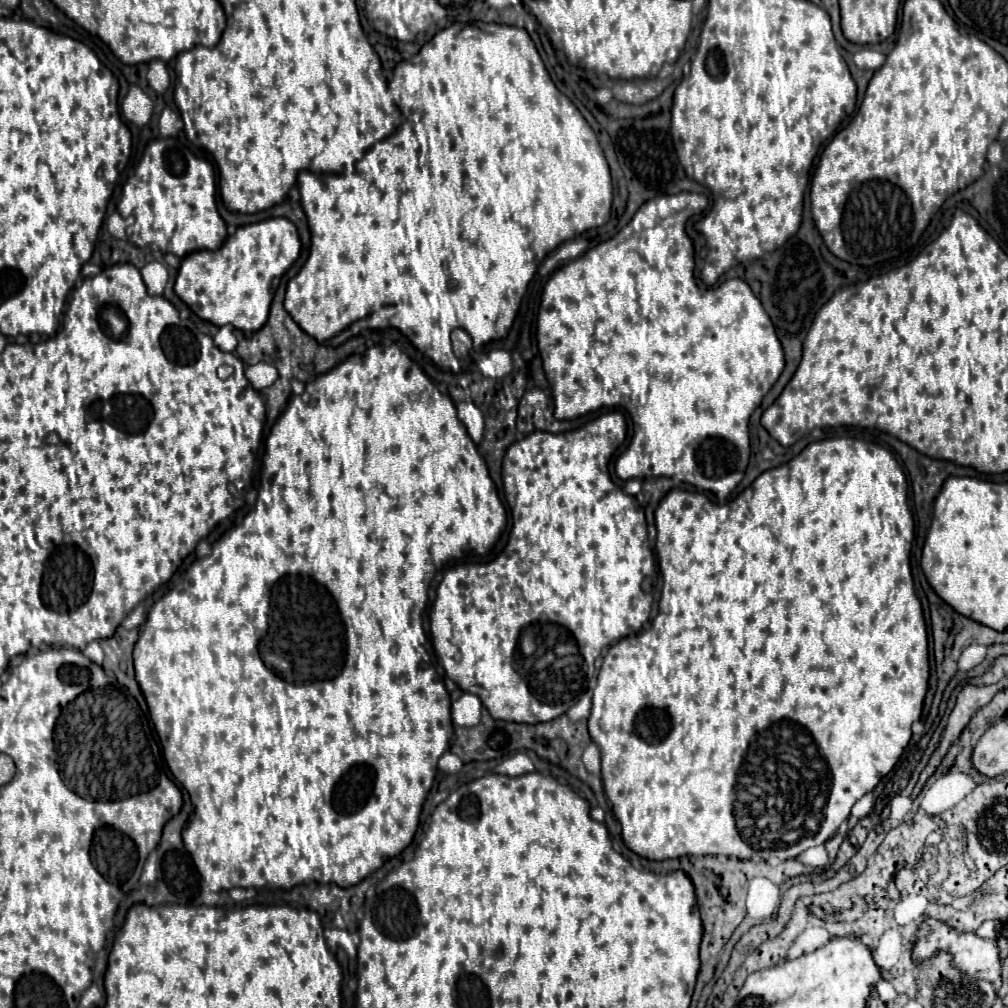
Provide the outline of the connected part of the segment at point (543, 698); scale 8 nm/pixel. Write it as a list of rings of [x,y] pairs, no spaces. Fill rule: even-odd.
[[[604,412],[598,418],[586,422],[584,426],[562,432],[562,434],[550,434],[542,430],[534,430],[526,438],[514,442],[502,462],[502,478],[504,478],[504,494],[506,502],[512,512],[512,530],[510,540],[506,548],[488,564],[460,564],[454,568],[448,568],[444,572],[444,578],[436,590],[436,600],[432,604],[430,612],[430,636],[434,644],[434,654],[446,674],[464,690],[470,694],[476,694],[482,704],[488,708],[490,716],[496,720],[508,720],[508,722],[548,722],[558,716],[562,716],[572,704],[580,700],[580,696],[588,690],[588,678],[596,672],[596,658],[600,656],[602,648],[608,644],[628,636],[632,630],[638,632],[648,622],[650,608],[652,608],[652,592],[646,588],[646,580],[654,574],[654,556],[648,544],[647,524],[638,500],[634,496],[624,494],[608,474],[608,462],[610,456],[616,452],[616,448],[626,438],[626,422],[620,412]]]

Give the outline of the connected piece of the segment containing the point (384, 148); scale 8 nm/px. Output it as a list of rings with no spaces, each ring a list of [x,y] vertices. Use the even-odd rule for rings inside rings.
[[[472,22],[460,28],[452,24],[440,30],[432,40],[428,40],[418,54],[408,60],[402,60],[394,68],[394,76],[388,82],[388,92],[394,96],[396,106],[404,114],[402,126],[388,138],[376,142],[360,160],[354,174],[314,174],[302,170],[298,174],[300,202],[310,226],[310,256],[304,262],[302,270],[290,278],[286,288],[284,308],[300,324],[304,332],[314,336],[320,344],[338,347],[357,336],[362,330],[397,328],[410,338],[410,342],[426,356],[430,356],[440,368],[450,372],[460,372],[462,362],[454,356],[450,344],[450,332],[454,328],[464,328],[472,336],[472,348],[482,350],[484,342],[504,338],[514,322],[514,316],[520,308],[522,296],[528,288],[528,282],[536,274],[538,258],[536,252],[544,256],[554,250],[558,244],[582,234],[588,228],[602,226],[610,218],[612,204],[612,178],[610,168],[604,158],[604,152],[598,144],[598,138],[590,124],[584,120],[580,110],[554,86],[532,38],[524,28],[506,26],[506,24],[486,24]],[[450,280],[458,282],[456,290],[448,288]]]

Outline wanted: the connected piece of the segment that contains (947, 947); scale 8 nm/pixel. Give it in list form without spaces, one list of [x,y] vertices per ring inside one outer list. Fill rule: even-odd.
[[[926,918],[916,930],[916,942],[912,946],[912,960],[914,960],[914,964],[922,964],[940,952],[950,954],[952,966],[970,978],[988,980],[988,982],[996,982],[1000,978],[1002,962],[998,958],[998,948],[996,948],[994,940],[980,938],[972,932],[960,932],[960,930],[950,928],[946,922],[936,920],[936,918]]]

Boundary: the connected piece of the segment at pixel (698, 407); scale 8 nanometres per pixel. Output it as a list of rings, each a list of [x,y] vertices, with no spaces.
[[[680,192],[680,194],[664,194],[656,196],[648,202],[644,202],[632,220],[610,240],[600,242],[598,246],[590,248],[584,252],[580,258],[570,260],[568,264],[560,266],[550,280],[544,286],[542,300],[540,300],[540,310],[538,310],[538,328],[536,328],[536,340],[538,340],[538,352],[542,358],[542,366],[546,372],[546,380],[552,388],[554,396],[554,416],[558,420],[572,420],[578,416],[584,416],[588,412],[594,412],[598,408],[606,406],[620,406],[624,408],[632,422],[634,422],[634,436],[628,444],[628,448],[618,456],[616,460],[616,474],[622,480],[630,478],[658,478],[658,476],[670,476],[678,478],[690,486],[694,486],[700,492],[710,494],[716,500],[726,500],[738,482],[744,476],[744,470],[748,466],[750,458],[750,438],[748,438],[748,420],[754,408],[760,404],[760,400],[768,394],[772,384],[778,380],[780,372],[784,370],[784,352],[782,346],[776,338],[776,332],[772,328],[772,322],[762,308],[760,300],[752,294],[750,286],[740,280],[740,278],[730,278],[714,288],[698,288],[694,282],[694,248],[692,240],[684,232],[684,224],[690,216],[700,214],[708,206],[708,198],[704,194],[694,194],[694,192]]]

